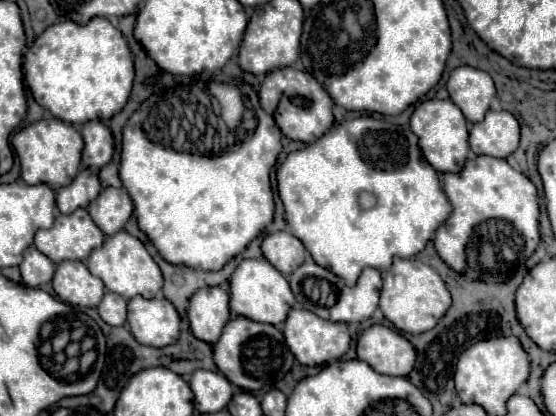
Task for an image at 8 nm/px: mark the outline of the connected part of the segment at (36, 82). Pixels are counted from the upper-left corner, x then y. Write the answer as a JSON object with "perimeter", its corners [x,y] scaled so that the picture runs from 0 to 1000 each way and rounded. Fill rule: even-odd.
{"perimeter":[[[165,41],[155,60],[108,50],[83,65],[43,132],[43,175],[61,238],[97,281],[119,296],[155,296],[165,286],[191,291],[227,252],[241,190],[241,151],[230,99],[219,79],[191,41]]]}

